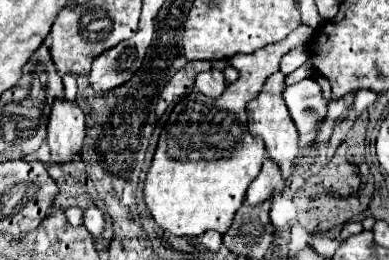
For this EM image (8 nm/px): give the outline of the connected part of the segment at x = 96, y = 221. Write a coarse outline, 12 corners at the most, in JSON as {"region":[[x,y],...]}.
{"region":[[98,207],[84,211],[84,227],[92,235],[102,235],[104,213]]}

